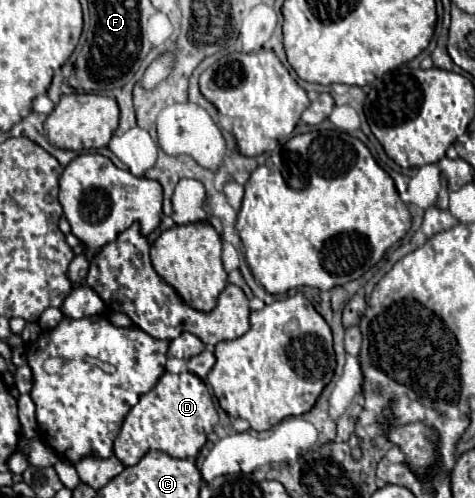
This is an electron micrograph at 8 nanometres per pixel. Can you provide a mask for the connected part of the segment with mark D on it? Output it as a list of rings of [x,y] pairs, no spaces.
[[[187,371],[179,373],[179,375],[165,373],[157,381],[157,385],[149,393],[143,393],[139,397],[139,403],[135,407],[131,407],[131,411],[127,413],[127,417],[123,421],[123,427],[121,427],[121,433],[115,439],[115,457],[125,467],[135,465],[151,449],[163,451],[163,453],[167,453],[175,459],[195,459],[199,455],[199,451],[203,449],[203,445],[207,441],[207,435],[217,425],[217,421],[219,421],[219,417],[217,417],[217,411],[215,411],[215,405],[213,405],[213,397],[209,395],[205,383],[199,377],[195,377],[193,373],[187,373]]]

